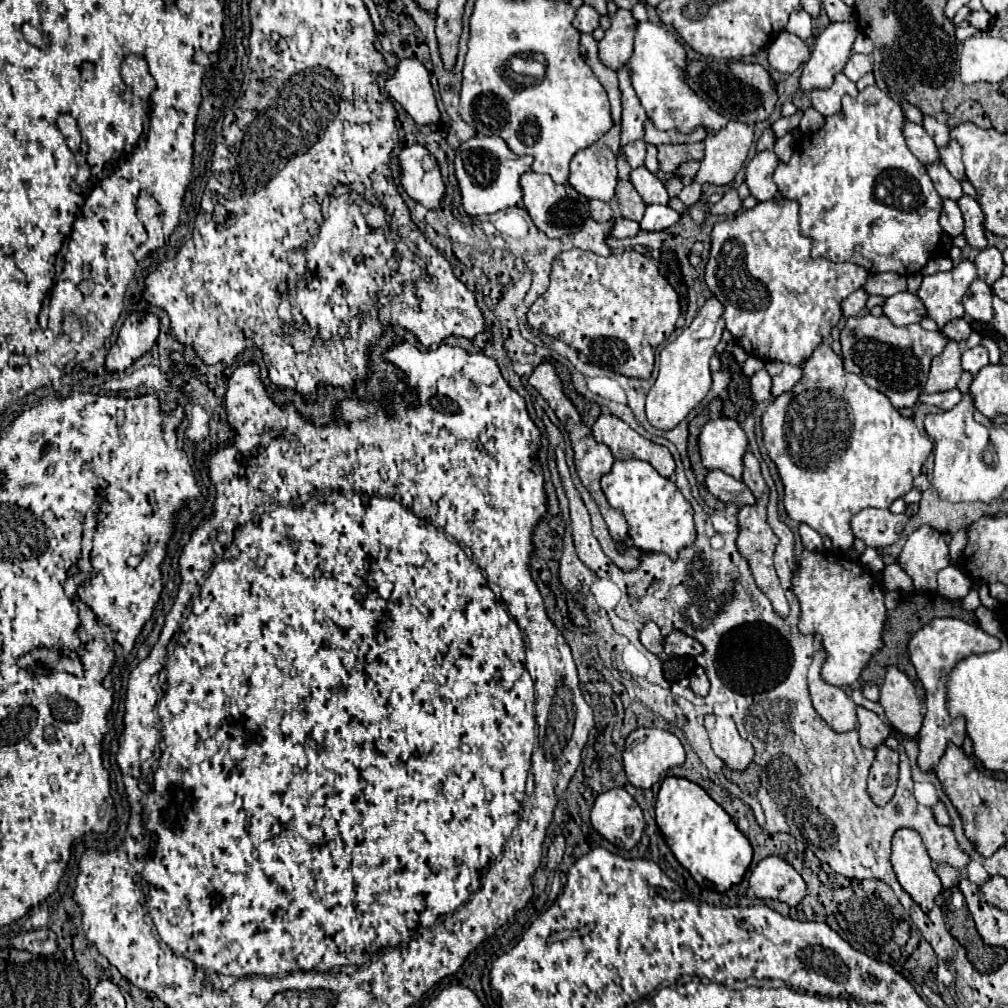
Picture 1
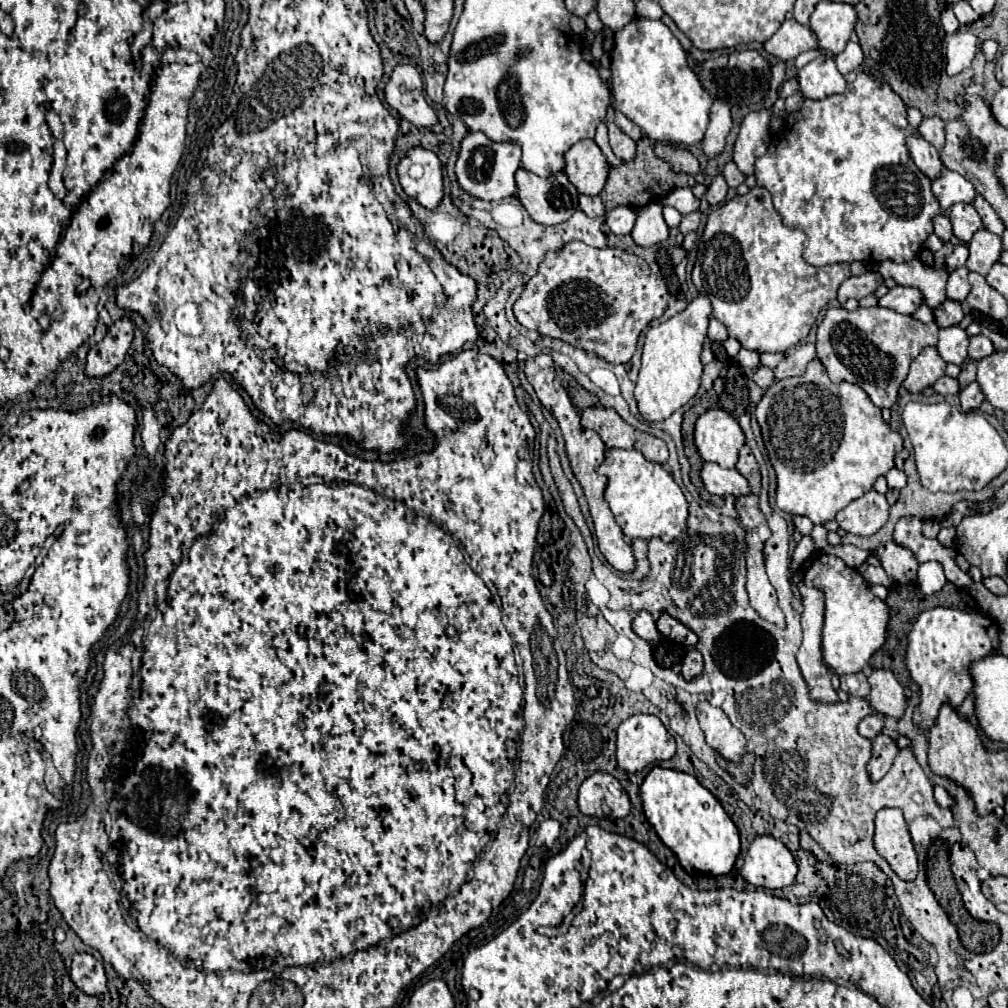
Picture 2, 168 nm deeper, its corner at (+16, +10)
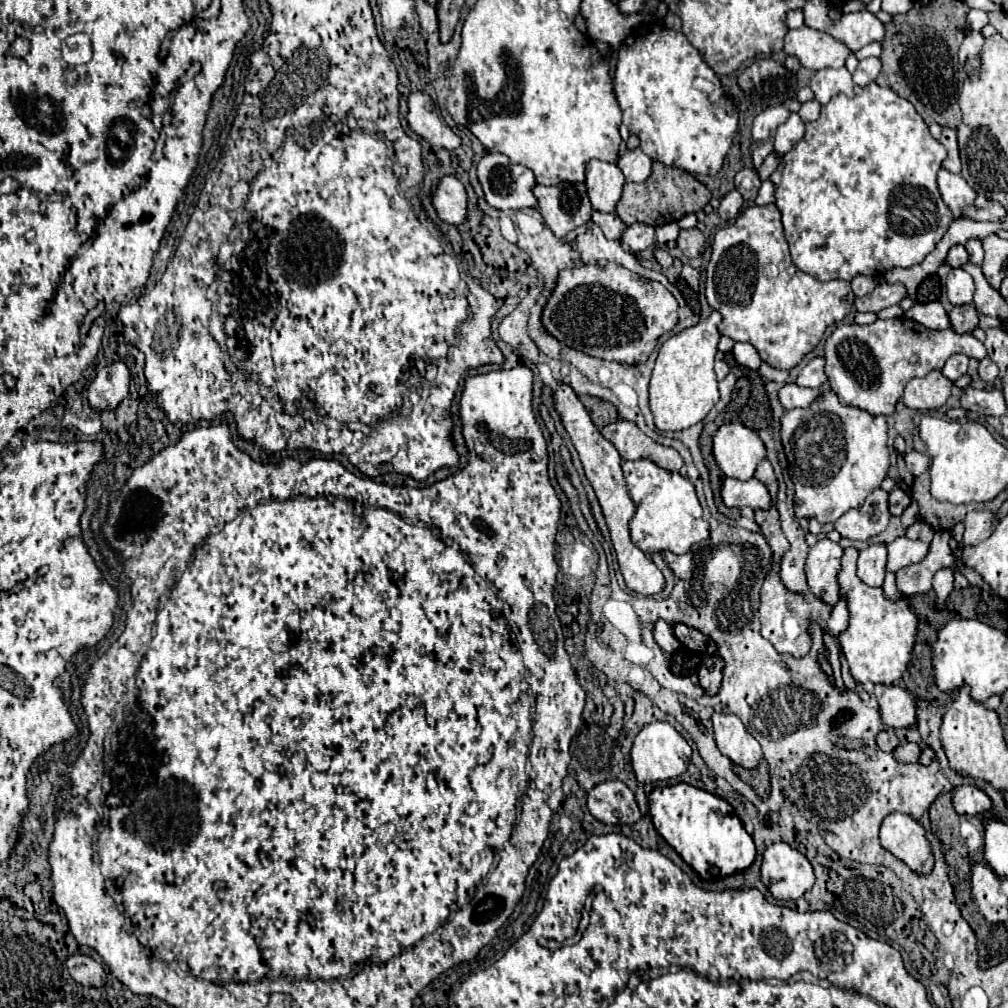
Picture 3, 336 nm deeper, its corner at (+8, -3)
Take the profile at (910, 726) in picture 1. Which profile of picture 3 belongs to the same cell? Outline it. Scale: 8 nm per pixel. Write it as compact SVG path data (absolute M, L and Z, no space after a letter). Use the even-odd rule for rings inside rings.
M874 686L874 696L880 704L880 716L888 728L908 728L916 724L916 702L900 686Z

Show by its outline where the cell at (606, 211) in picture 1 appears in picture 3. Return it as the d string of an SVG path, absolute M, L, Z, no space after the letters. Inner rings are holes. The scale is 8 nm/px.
M592 212L592 222L598 224L604 232L604 236L608 240L618 240L626 228L626 224L618 218L616 212L610 212L610 214L602 214L602 212Z

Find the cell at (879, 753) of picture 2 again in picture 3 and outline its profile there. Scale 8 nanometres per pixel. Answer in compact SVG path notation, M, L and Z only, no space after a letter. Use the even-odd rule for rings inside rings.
M900 744L896 750L894 750L894 756L898 762L902 764L912 764L912 762L918 762L918 756L920 756L920 746L918 744Z

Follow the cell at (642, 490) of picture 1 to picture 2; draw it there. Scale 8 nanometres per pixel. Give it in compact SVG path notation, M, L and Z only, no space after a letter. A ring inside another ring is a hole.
M606 449L606 461L598 471L602 475L608 475L604 499L608 501L616 523L626 537L658 537L670 543L686 529L688 501L674 477L664 469L664 465L648 461L638 449Z

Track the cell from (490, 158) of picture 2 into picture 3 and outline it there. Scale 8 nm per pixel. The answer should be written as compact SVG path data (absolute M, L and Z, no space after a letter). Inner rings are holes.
M484 154L478 162L478 180L482 184L486 202L496 210L520 210L536 206L536 198L532 194L536 180L532 170L522 164L512 164L504 154Z

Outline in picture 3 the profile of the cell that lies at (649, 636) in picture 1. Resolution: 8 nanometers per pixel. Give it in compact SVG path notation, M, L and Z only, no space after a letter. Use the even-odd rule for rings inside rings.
M658 620L656 624L654 624L654 640L658 642L658 646L666 652L666 654L672 654L678 646L680 646L680 642L674 638L674 634L672 634L672 626L670 624L666 624L664 620Z

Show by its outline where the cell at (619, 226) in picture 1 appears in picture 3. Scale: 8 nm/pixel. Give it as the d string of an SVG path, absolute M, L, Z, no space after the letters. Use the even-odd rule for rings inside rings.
M636 222L632 226L628 226L624 232L622 232L622 238L620 238L622 246L630 252L640 252L640 250L646 250L650 246L654 246L656 242L656 236L654 236L654 228L644 224L644 222Z

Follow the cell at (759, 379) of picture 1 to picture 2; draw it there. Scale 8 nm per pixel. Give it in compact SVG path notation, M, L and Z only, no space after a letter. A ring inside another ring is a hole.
M760 365L760 367L754 371L754 381L756 381L762 389L768 389L770 385L776 383L776 377L774 377L774 371L772 371L772 369Z

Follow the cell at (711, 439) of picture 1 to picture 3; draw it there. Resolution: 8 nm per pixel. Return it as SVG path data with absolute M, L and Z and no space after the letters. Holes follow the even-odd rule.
M740 422L724 424L712 438L712 454L724 476L750 480L760 460L766 458L766 448L758 434Z

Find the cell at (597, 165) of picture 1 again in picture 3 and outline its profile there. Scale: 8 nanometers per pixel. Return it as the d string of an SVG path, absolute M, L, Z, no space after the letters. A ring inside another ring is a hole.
M592 160L586 164L586 188L592 208L598 212L614 212L624 186L624 174L614 162Z

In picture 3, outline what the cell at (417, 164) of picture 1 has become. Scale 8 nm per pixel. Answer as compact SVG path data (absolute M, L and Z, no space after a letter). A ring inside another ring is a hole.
M442 176L430 200L442 222L462 224L466 220L466 190L454 176Z

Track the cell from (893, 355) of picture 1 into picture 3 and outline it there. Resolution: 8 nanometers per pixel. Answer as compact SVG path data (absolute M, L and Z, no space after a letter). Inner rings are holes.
M908 318L876 320L874 324L840 324L826 338L826 376L840 402L862 408L874 416L892 416L904 386L930 370L942 370L952 354L966 354L982 360L988 356L986 346L972 334L956 334L952 328L928 330Z

